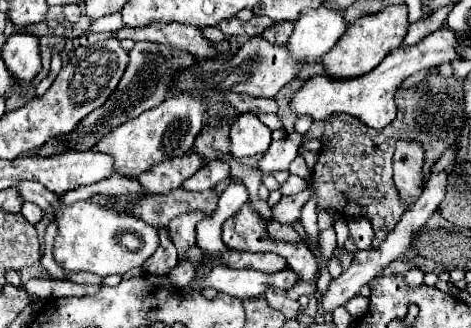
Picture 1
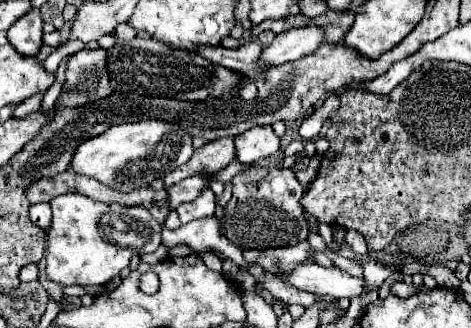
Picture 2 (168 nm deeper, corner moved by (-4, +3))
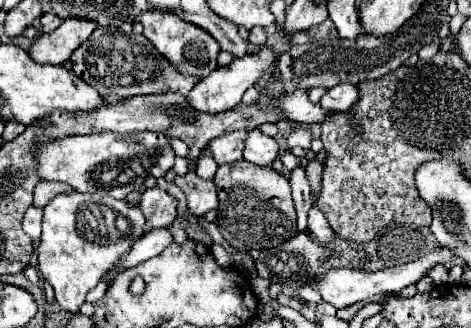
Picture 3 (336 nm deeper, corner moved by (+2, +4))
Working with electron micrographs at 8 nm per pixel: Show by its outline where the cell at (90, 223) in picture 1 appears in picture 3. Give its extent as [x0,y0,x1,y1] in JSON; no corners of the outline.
[39,194,145,312]

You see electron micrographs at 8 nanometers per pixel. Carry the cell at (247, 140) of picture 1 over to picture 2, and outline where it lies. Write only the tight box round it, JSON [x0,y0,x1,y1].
[235,125,279,163]

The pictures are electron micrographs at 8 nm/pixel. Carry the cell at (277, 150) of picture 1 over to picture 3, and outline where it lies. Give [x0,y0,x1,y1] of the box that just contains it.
[321,84,357,112]

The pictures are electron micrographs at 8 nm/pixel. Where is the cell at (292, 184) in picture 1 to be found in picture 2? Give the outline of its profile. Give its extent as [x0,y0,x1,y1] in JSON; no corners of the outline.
[223,167,309,249]

